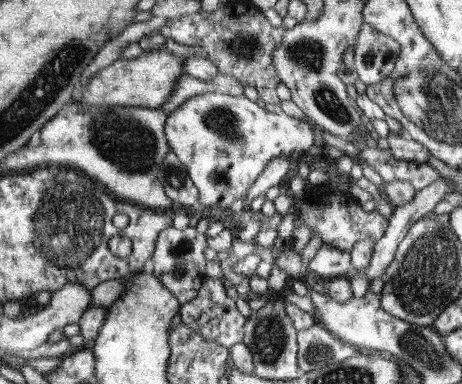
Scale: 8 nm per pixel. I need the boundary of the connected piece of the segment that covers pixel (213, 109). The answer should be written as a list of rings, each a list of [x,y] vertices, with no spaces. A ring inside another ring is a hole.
[[[208,92],[189,97],[169,114],[164,126],[164,133],[177,158],[187,171],[189,178],[197,187],[198,204],[203,207],[230,207],[234,200],[245,196],[266,164],[275,157],[289,156],[299,150],[307,150],[315,142],[315,134],[307,121],[288,116],[282,110],[273,113],[251,93],[231,94]]]

